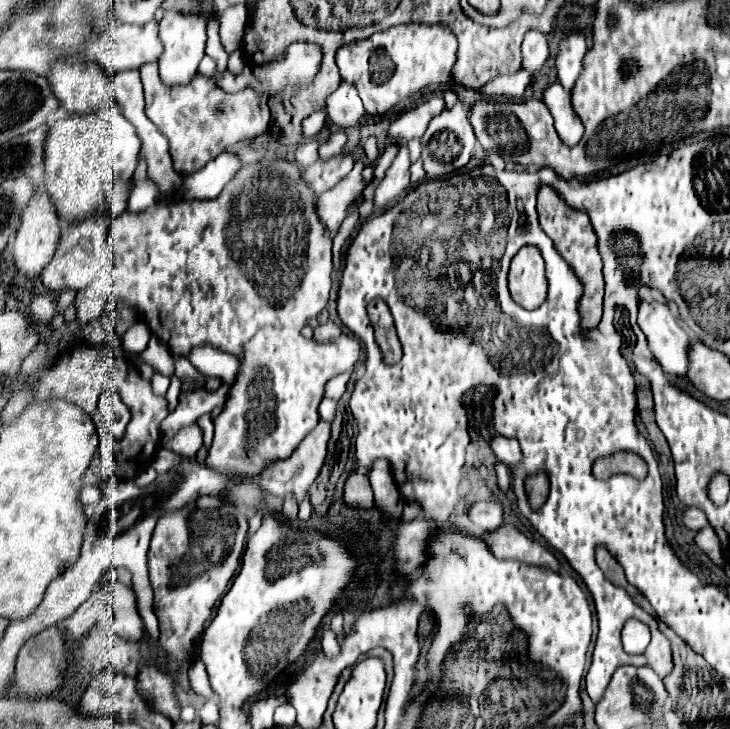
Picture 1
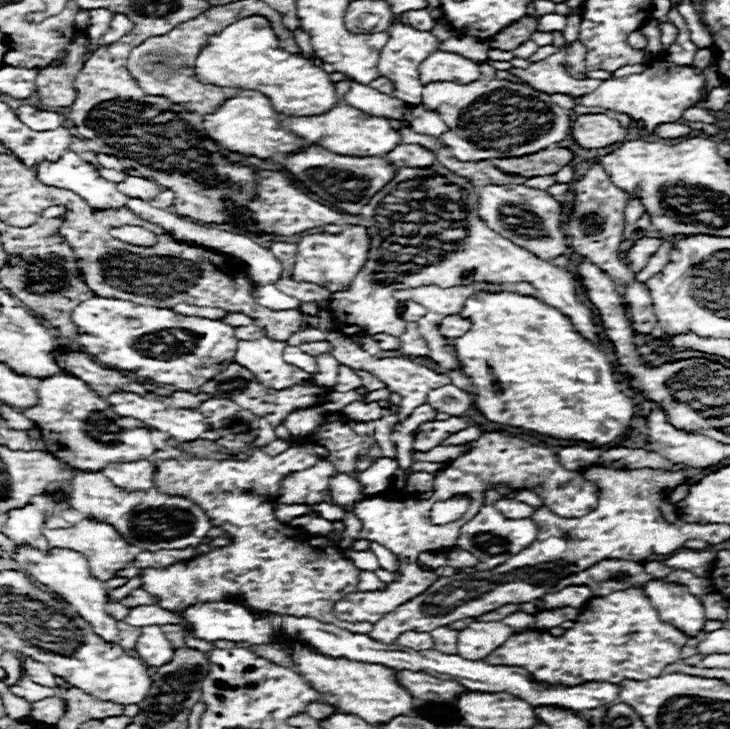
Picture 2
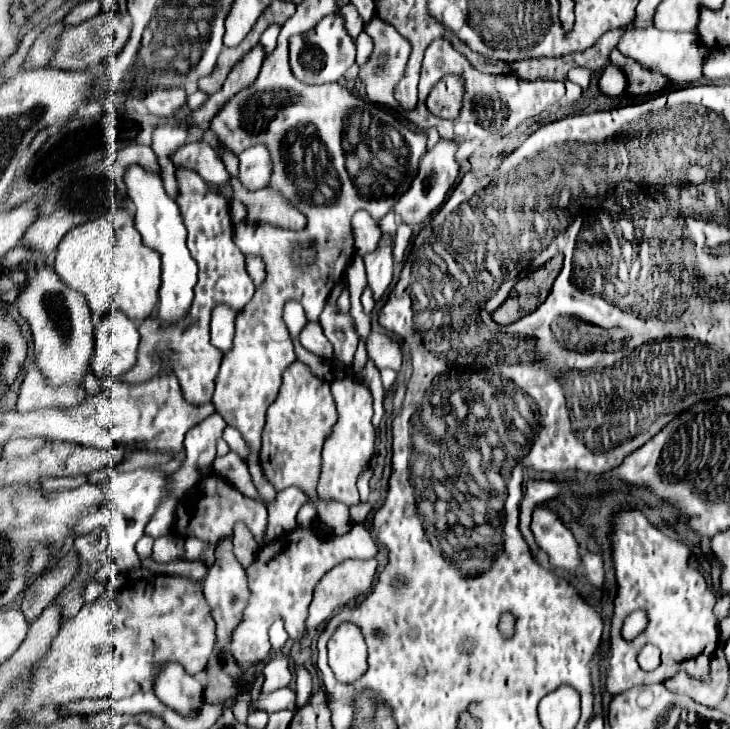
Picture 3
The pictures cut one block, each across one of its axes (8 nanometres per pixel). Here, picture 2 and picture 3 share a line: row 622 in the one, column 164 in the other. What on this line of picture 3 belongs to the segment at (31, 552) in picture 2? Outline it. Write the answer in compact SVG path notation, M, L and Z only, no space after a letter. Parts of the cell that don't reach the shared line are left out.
M184 88L154 90L144 98L144 104L154 116L174 116L182 106L186 106L186 92Z

